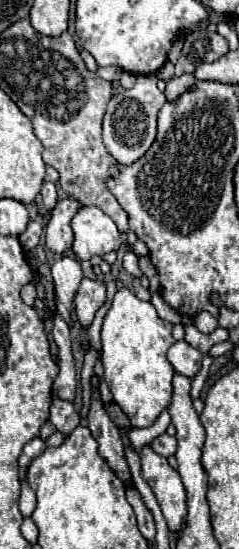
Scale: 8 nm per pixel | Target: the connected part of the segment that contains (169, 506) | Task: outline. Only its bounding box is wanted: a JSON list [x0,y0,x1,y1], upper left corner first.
[140,445,186,531]

